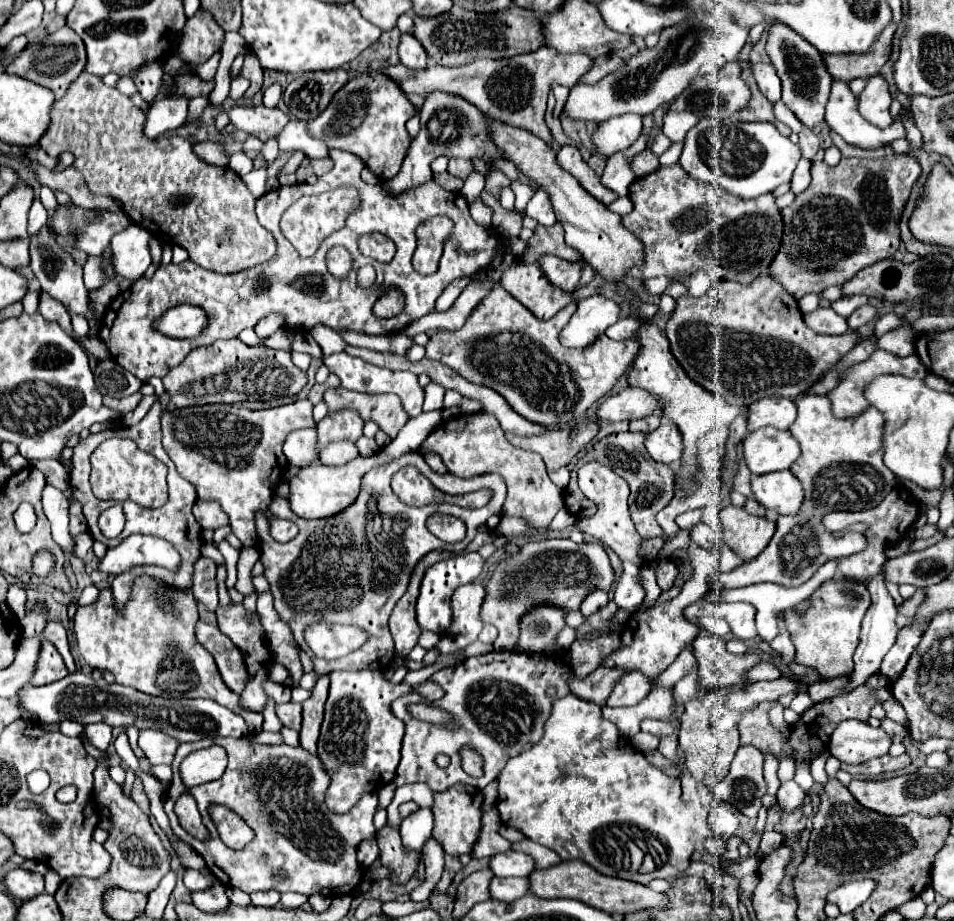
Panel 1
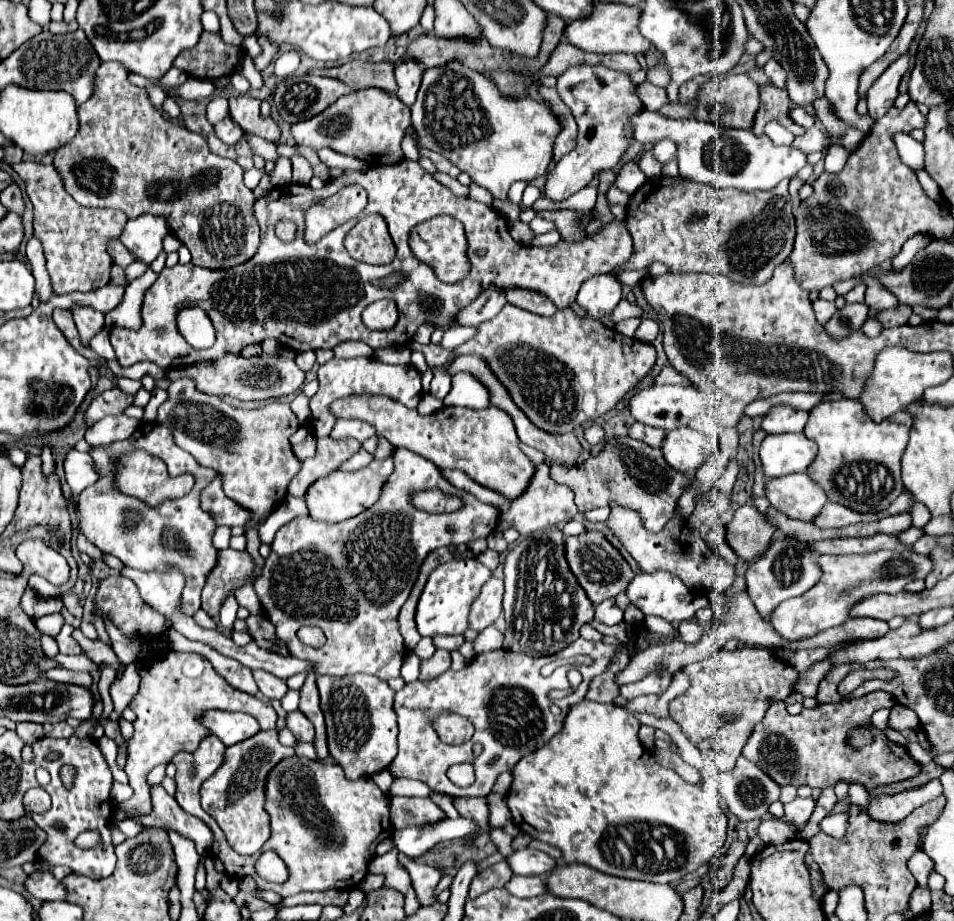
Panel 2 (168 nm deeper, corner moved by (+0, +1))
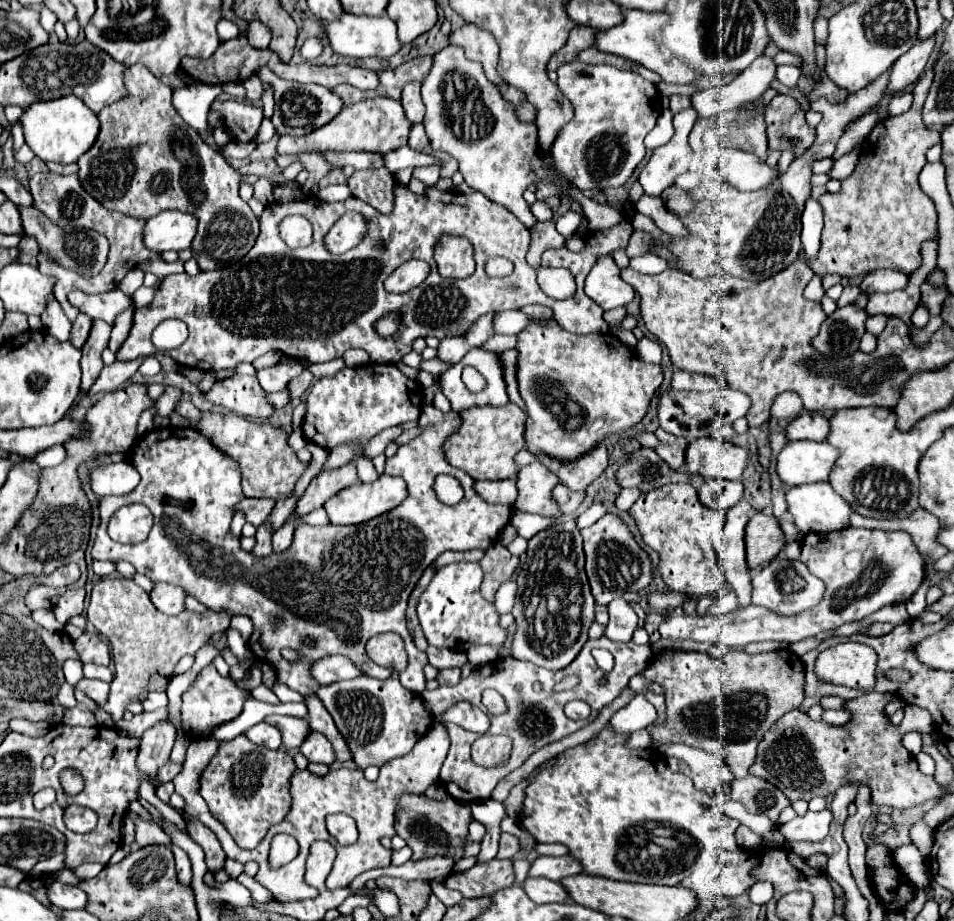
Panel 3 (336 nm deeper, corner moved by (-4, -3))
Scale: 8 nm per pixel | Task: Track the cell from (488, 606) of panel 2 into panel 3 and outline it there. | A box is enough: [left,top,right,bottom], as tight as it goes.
[495,581,517,615]

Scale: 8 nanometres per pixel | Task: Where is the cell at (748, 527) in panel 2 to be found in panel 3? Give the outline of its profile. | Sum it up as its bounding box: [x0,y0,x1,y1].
[745,513,785,569]

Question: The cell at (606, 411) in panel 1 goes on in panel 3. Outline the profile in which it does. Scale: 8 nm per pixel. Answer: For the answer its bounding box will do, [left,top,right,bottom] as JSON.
[659,389,751,439]

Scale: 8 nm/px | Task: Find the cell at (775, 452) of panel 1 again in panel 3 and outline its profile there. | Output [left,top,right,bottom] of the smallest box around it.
[777,441,839,487]

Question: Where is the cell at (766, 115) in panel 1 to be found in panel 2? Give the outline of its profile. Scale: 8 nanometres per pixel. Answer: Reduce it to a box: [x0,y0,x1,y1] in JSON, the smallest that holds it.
[753,85,805,135]

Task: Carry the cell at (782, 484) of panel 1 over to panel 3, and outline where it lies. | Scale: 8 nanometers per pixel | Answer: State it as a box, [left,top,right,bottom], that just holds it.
[787,481,851,533]

